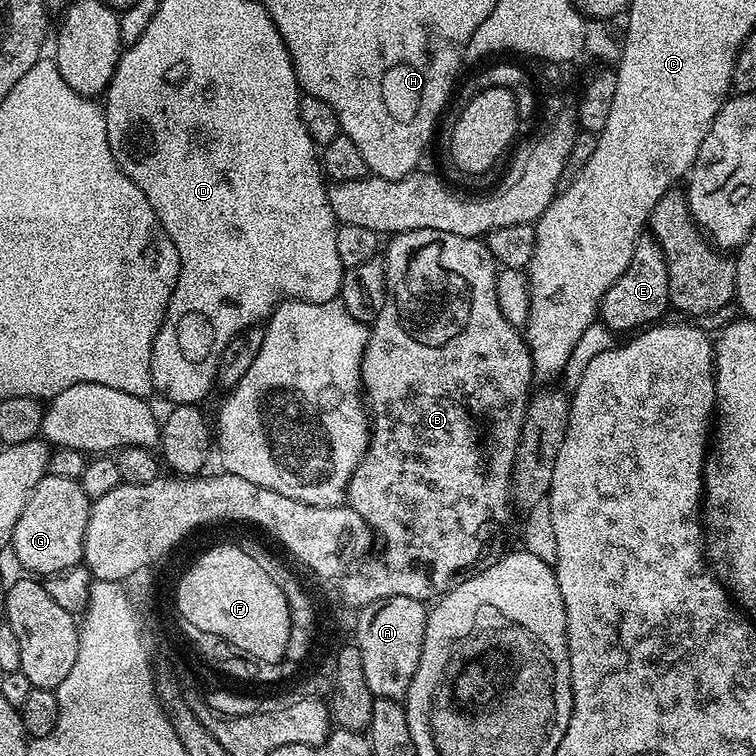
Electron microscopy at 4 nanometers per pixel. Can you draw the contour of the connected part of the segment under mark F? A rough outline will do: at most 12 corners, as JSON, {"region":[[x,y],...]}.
{"region":[[236,548],[180,584],[186,620],[279,665],[286,594]]}

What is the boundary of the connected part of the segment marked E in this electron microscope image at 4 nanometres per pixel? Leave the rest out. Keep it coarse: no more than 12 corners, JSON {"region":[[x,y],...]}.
{"region":[[641,235],[618,282],[600,300],[615,334],[663,321],[668,267]]}

